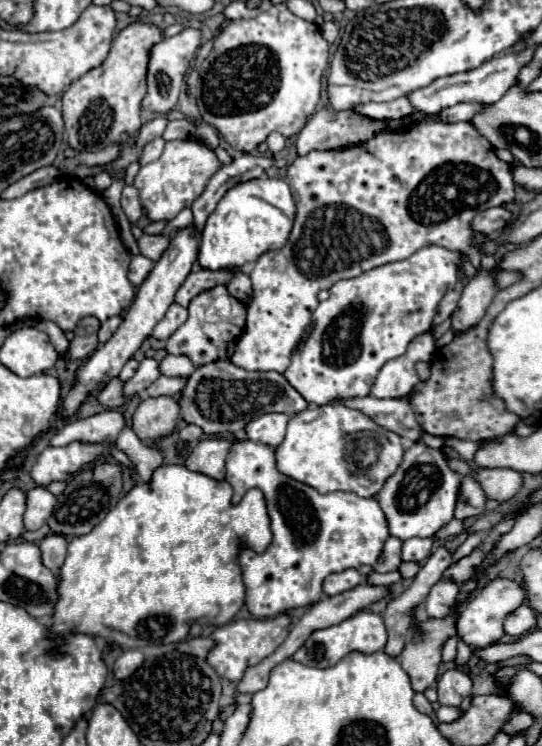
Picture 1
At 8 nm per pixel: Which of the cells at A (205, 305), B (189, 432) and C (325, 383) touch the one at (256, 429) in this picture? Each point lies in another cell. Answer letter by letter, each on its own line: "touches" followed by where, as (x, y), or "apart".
A: apart
B: apart
C: apart

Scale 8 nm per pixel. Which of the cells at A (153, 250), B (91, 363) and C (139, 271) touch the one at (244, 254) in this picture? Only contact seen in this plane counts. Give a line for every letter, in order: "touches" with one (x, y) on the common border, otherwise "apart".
A: apart
B: touches (198, 245)
C: apart

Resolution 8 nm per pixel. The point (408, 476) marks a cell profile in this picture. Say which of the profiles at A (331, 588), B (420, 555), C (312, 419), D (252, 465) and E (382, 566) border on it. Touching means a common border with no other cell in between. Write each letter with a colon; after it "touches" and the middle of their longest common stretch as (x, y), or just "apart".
A: apart
B: touches (419, 537)
C: touches (392, 473)
D: touches (385, 515)
E: touches (397, 538)

